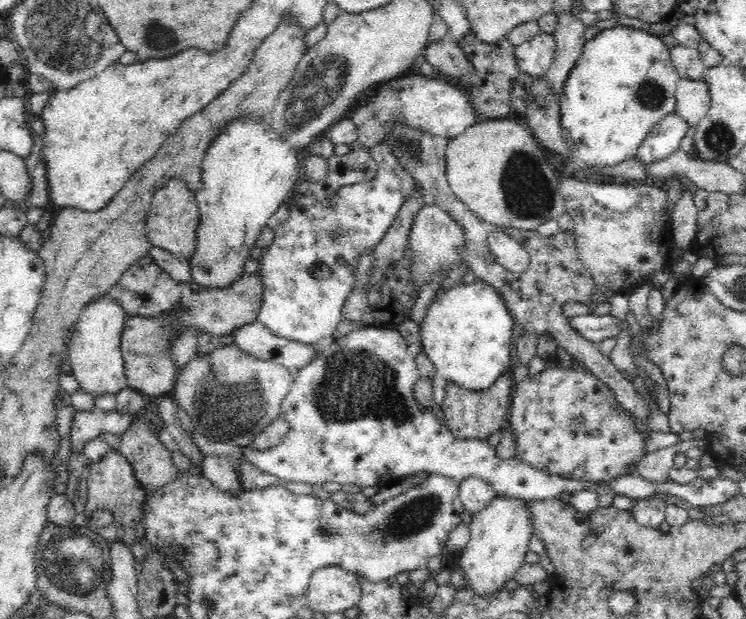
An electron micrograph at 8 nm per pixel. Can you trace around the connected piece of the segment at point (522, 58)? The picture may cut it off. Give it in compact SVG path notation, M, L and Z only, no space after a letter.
M540 33L515 47L519 71L528 75L539 76L550 72L556 58L556 39L553 33Z

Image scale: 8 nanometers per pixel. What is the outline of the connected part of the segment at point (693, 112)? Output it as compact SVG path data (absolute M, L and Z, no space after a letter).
M681 78L675 92L674 113L688 126L696 126L711 107L708 85L704 80L692 81Z

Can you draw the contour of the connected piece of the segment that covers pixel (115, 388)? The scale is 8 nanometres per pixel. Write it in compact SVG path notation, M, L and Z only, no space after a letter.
M108 296L100 298L98 303L91 304L84 312L83 321L76 326L76 334L72 336L68 356L66 360L72 368L72 375L78 381L79 388L84 392L92 394L94 398L99 398L105 394L118 394L120 390L129 386L127 376L125 375L125 363L123 362L123 353L121 352L121 330L127 315L118 308L116 304L110 304Z

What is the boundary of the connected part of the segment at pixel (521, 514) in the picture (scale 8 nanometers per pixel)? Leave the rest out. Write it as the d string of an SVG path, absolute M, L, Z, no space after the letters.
M496 497L496 500L488 506L488 508L482 509L478 514L473 514L471 523L471 537L467 545L460 552L460 560L458 560L458 566L460 566L460 572L462 572L462 578L466 582L466 588L472 591L472 595L476 595L476 598L482 600L491 599L494 595L500 594L502 588L514 580L516 573L520 570L528 560L525 560L525 556L528 556L528 542L533 535L532 527L528 523L528 515L524 512L524 503L520 499L507 499L502 497Z

